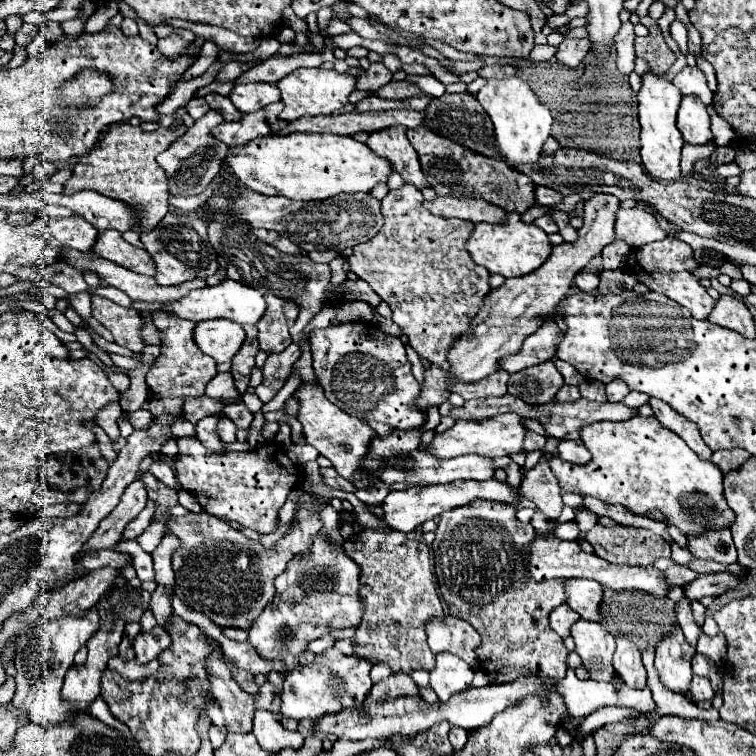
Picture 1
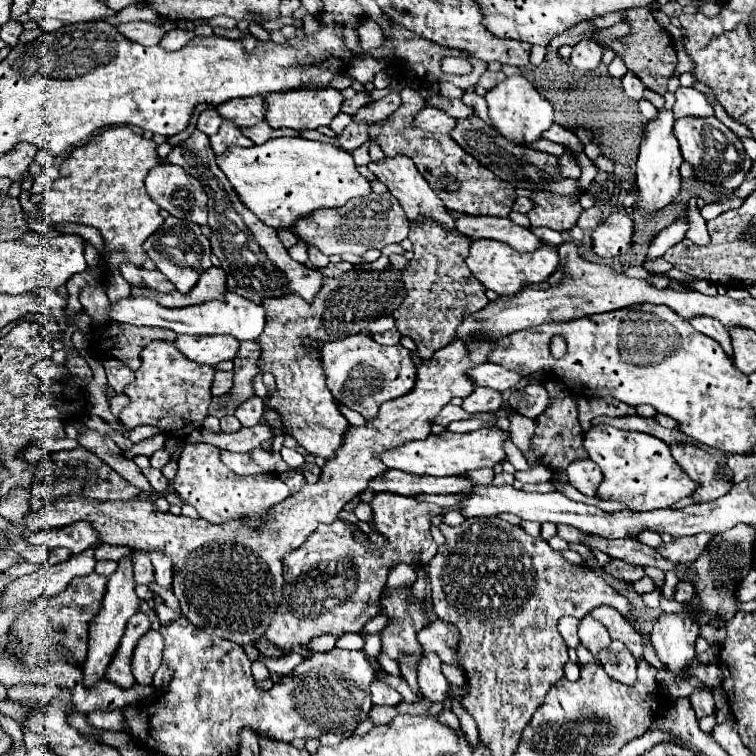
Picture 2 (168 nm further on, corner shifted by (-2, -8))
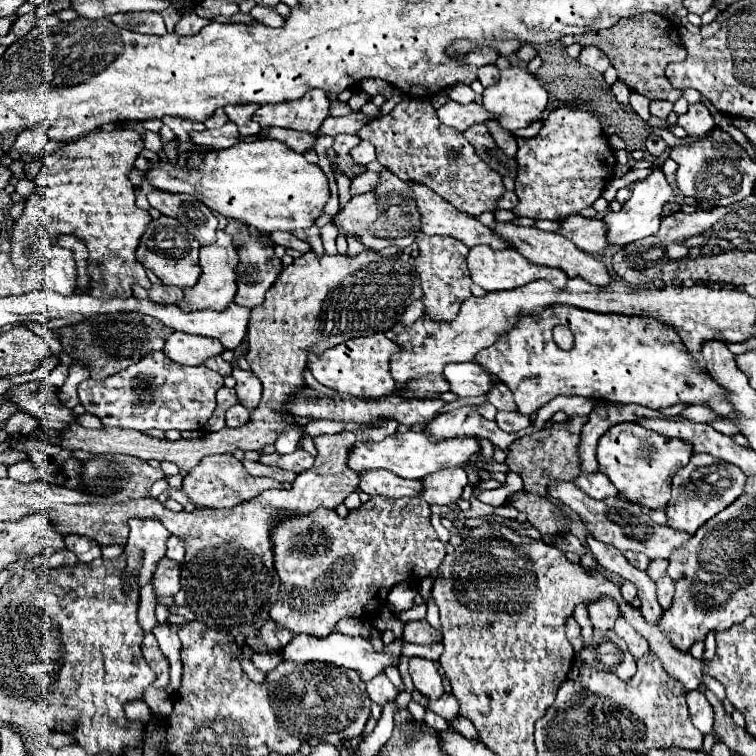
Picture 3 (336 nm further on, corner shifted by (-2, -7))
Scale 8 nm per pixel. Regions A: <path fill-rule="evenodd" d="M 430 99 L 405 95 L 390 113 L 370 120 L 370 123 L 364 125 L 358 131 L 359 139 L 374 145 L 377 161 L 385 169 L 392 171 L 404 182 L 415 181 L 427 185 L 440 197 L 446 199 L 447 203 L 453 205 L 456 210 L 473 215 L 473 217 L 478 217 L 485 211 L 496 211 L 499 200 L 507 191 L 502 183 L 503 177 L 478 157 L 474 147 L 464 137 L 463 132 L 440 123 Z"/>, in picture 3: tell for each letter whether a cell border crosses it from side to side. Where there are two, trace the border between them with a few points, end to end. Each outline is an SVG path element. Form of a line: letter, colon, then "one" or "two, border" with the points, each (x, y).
A: one

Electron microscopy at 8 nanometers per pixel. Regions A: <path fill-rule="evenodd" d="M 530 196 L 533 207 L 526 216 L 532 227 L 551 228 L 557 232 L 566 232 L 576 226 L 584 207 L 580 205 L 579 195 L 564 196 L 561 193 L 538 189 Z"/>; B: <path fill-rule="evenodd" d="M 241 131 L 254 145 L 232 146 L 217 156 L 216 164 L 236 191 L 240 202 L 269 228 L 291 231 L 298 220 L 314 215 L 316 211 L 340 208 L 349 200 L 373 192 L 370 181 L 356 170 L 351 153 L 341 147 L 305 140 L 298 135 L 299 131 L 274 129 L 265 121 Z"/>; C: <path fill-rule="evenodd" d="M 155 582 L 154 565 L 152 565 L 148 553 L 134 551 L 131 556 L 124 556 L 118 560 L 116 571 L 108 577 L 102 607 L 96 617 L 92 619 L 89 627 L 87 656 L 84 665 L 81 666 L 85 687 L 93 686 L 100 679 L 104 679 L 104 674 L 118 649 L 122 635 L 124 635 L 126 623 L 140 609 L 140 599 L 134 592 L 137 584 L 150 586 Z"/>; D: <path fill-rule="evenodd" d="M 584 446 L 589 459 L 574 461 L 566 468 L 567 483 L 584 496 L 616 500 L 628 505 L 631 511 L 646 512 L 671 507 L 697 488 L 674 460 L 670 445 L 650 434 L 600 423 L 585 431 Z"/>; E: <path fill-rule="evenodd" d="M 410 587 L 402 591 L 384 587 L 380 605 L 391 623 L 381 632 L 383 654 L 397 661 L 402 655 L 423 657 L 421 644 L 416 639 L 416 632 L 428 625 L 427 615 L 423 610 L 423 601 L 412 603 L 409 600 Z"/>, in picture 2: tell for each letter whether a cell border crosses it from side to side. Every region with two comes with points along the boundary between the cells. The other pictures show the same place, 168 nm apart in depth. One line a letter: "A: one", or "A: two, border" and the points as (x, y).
A: one
B: two, border (298, 135), (274, 137), (254, 145)
C: two, border (131, 556), (134, 580), (137, 583)
D: two, border (588, 459), (599, 468), (602, 475), (602, 479), (597, 487), (597, 495)
E: one

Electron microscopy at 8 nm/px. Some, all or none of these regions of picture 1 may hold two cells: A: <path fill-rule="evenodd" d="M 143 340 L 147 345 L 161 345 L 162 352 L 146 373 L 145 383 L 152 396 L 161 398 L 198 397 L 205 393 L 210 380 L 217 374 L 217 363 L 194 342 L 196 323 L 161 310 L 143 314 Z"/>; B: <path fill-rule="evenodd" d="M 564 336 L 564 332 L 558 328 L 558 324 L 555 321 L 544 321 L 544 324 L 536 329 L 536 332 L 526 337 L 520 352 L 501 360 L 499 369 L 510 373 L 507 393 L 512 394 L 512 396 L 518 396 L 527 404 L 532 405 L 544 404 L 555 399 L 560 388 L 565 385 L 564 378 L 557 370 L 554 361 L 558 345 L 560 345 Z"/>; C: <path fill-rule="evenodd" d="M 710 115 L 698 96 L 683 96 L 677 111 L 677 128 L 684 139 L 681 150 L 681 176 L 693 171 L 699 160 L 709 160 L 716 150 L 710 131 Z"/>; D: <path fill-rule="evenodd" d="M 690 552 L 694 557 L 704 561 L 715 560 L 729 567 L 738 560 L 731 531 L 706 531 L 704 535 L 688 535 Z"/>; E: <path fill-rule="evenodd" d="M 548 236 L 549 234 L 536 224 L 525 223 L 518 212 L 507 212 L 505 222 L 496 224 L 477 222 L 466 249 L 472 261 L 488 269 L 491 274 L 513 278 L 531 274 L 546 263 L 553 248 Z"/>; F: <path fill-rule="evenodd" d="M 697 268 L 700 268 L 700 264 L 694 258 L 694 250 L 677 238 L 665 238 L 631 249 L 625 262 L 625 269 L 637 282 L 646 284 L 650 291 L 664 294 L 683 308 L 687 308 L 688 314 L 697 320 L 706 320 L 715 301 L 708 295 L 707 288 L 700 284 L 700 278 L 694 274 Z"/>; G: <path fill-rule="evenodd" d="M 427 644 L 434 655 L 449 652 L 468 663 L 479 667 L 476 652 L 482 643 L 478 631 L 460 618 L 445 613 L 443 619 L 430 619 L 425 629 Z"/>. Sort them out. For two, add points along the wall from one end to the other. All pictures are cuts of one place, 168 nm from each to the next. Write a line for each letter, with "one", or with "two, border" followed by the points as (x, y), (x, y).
A: two, border (148, 314), (151, 322), (159, 331), (161, 344)
B: two, border (553, 360), (546, 359), (524, 367), (510, 375)
C: two, border (712, 141), (708, 140), (704, 143), (690, 143), (686, 141), (684, 143)
D: one
E: one
F: one
G: one

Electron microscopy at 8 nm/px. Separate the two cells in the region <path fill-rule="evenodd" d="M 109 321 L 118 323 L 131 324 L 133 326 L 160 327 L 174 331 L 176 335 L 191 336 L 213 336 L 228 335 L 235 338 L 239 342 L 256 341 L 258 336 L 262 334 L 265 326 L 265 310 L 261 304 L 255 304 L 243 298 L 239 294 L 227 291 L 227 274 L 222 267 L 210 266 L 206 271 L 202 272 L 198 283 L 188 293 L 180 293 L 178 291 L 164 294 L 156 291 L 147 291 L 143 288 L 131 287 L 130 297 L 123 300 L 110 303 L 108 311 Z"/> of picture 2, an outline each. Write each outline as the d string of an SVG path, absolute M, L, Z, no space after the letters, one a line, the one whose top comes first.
M210 266L202 272L198 283L188 293L178 291L164 294L131 287L130 297L154 299L165 308L187 308L194 305L210 303L211 300L223 301L227 292L227 274L222 267Z
M232 291L225 293L223 301L211 300L210 303L187 308L165 308L154 299L144 297L128 297L110 303L109 321L131 324L133 326L160 327L174 331L176 335L213 336L228 335L239 342L256 341L265 326L265 310L261 304L255 304Z

